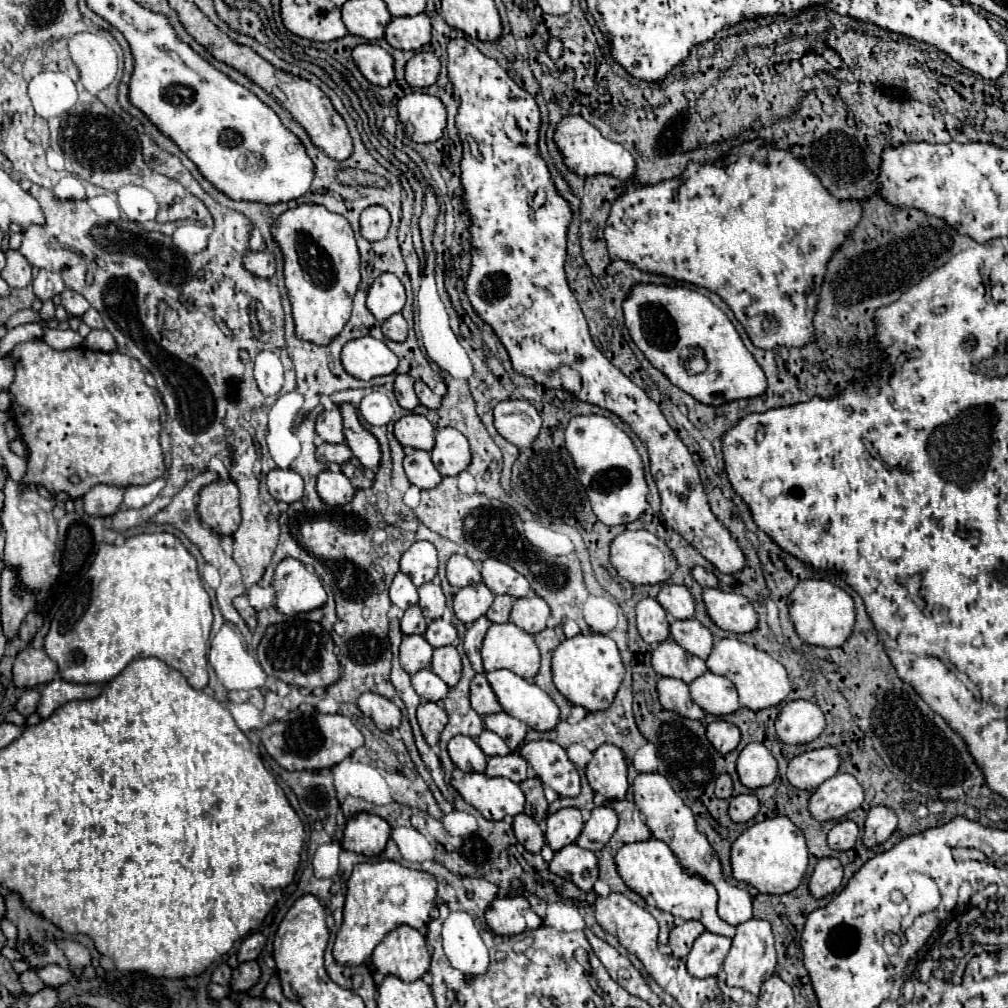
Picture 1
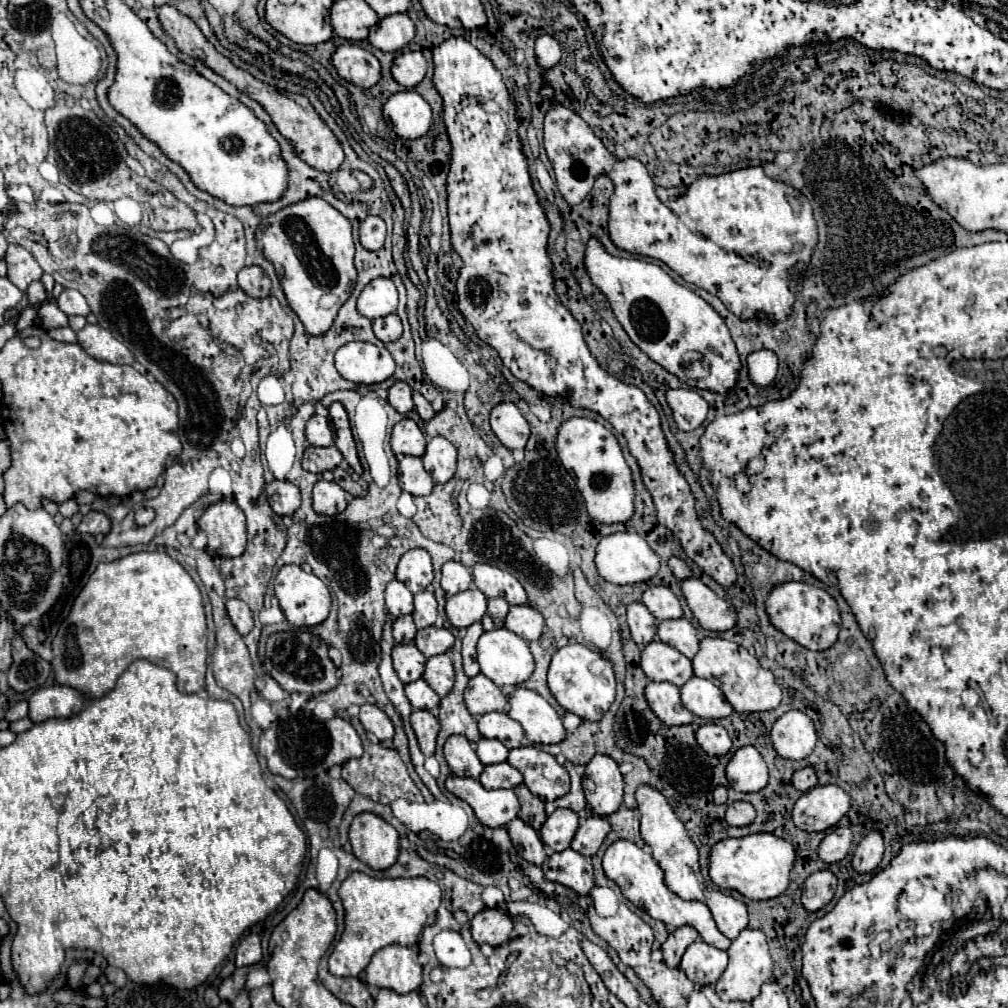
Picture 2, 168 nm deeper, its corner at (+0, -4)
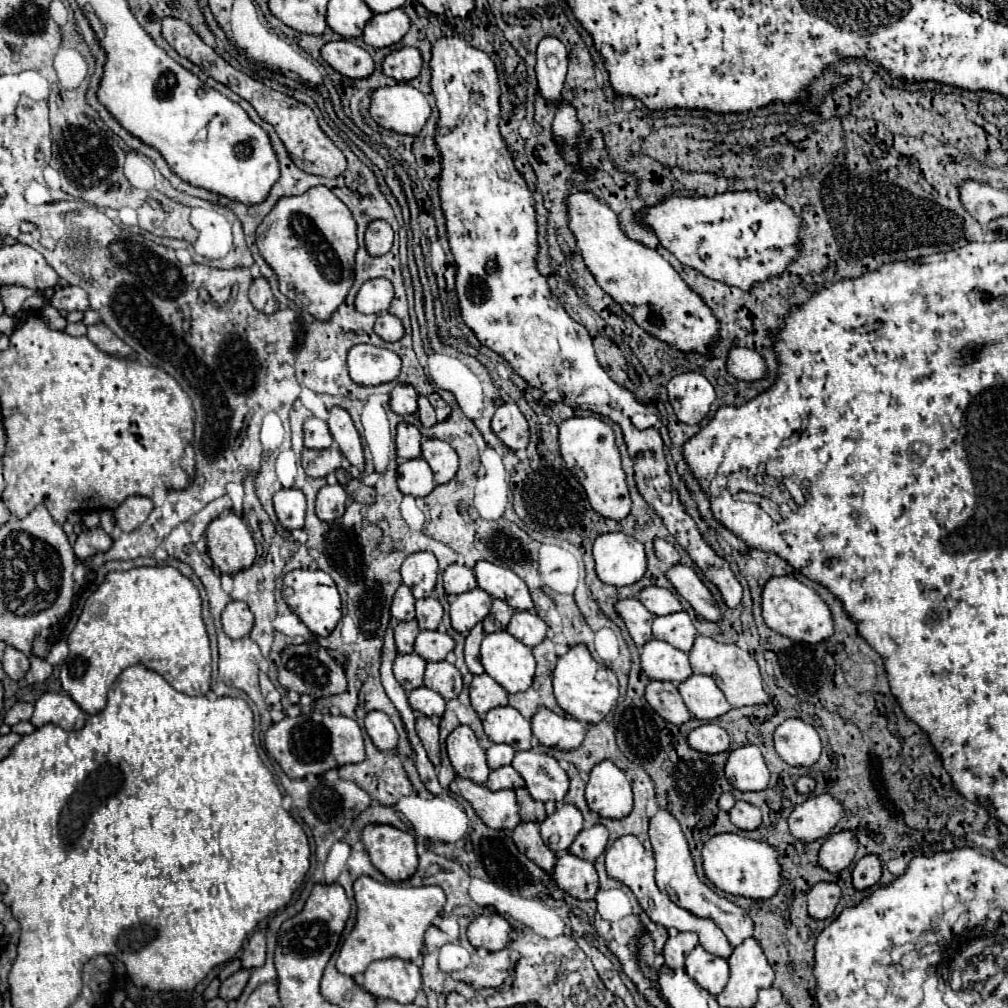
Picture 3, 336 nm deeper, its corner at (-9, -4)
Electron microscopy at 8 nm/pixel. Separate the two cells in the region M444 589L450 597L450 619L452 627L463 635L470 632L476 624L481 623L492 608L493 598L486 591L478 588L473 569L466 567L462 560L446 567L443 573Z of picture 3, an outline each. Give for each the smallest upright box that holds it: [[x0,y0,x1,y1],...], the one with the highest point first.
[[443,560,478,597],[450,588,493,635]]

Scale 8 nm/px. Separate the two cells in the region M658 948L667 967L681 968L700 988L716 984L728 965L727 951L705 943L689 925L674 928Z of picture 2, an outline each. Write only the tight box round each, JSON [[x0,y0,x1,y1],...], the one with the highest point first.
[[658,925,700,968],[680,939,728,988]]

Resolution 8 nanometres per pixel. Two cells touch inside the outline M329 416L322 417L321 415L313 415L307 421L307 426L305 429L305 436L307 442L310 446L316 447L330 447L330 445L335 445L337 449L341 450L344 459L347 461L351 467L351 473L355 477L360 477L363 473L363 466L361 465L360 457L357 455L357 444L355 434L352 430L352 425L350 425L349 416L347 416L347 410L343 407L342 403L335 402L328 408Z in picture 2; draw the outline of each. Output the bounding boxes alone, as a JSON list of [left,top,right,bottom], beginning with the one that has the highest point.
[[328,402,363,477],[305,415,334,447]]

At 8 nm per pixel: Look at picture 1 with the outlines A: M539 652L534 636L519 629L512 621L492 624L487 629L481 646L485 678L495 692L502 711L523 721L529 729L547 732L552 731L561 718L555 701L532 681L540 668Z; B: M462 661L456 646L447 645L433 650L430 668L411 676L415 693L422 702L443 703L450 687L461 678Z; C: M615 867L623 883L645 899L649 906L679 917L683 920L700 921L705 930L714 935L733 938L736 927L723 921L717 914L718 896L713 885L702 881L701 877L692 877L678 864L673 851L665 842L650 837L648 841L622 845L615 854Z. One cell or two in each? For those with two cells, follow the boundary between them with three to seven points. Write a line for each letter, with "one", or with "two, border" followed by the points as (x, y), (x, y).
A: two, border (485, 672), (498, 668), (507, 668), (519, 676), (531, 680)
B: two, border (430, 667), (440, 678), (449, 688)
C: one

